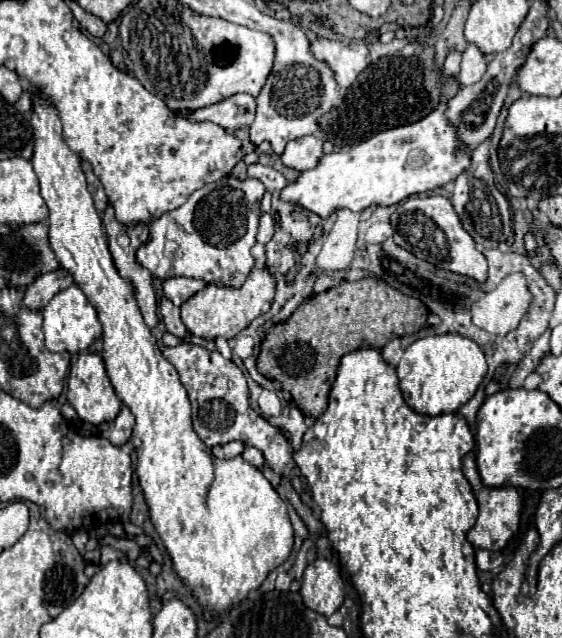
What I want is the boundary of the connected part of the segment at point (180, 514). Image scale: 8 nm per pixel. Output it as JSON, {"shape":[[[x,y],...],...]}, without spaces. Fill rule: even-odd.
{"shape":[[[32,90],[30,124],[34,128],[32,166],[40,180],[40,194],[50,210],[50,246],[60,266],[74,276],[76,286],[86,294],[98,312],[98,320],[102,324],[102,358],[106,372],[116,396],[132,410],[136,418],[134,434],[140,438],[136,472],[146,496],[150,520],[168,548],[176,574],[194,592],[200,606],[204,606],[204,616],[210,620],[212,614],[228,610],[250,590],[260,588],[268,572],[288,560],[294,546],[294,531],[290,526],[286,504],[256,466],[244,462],[242,456],[220,460],[212,456],[212,450],[198,438],[192,428],[192,410],[186,388],[182,386],[176,368],[162,356],[150,328],[144,324],[136,304],[134,284],[122,278],[114,266],[102,220],[94,208],[86,186],[86,176],[80,168],[80,156],[66,146],[58,110],[40,90]]]}

